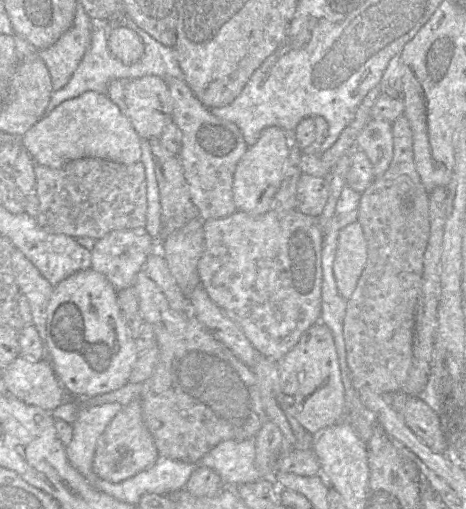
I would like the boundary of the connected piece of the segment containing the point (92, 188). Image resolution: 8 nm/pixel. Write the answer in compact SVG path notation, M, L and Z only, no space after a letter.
M85 157L69 161L60 168L34 164L35 194L39 199L38 226L48 234L65 234L72 238L100 239L114 230L144 228L147 212L147 186L143 164L122 164L107 159Z

